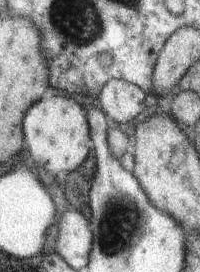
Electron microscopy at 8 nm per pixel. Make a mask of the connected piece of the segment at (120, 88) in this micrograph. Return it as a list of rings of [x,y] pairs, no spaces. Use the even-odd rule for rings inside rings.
[[[115,78],[107,81],[98,97],[110,123],[124,124],[145,109],[147,94],[138,85]]]

